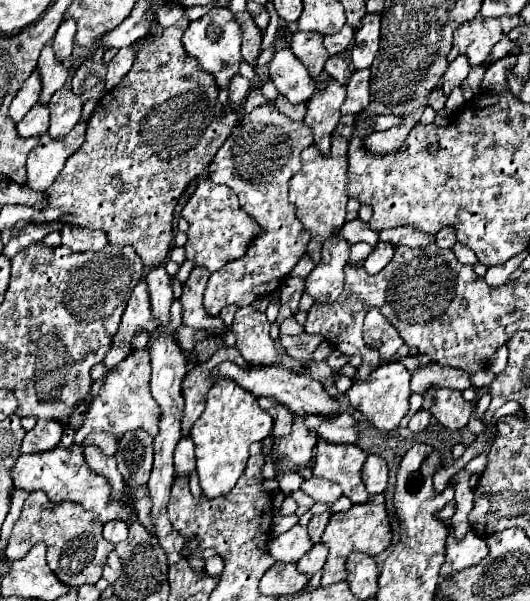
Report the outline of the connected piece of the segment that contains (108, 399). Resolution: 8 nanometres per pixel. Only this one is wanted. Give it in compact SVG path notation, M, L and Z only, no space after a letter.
M147 348L143 350L133 350L119 366L115 366L99 396L93 400L93 404L87 410L85 422L83 426L77 430L75 434L75 442L81 444L81 440L95 430L113 434L117 438L121 438L125 432L133 432L133 430L145 430L147 434L155 436L157 434L157 422L159 422L159 408L149 392L149 376L151 376L151 366L149 366L149 352Z

